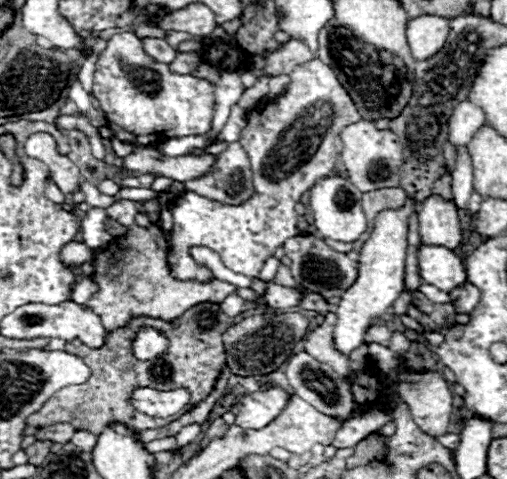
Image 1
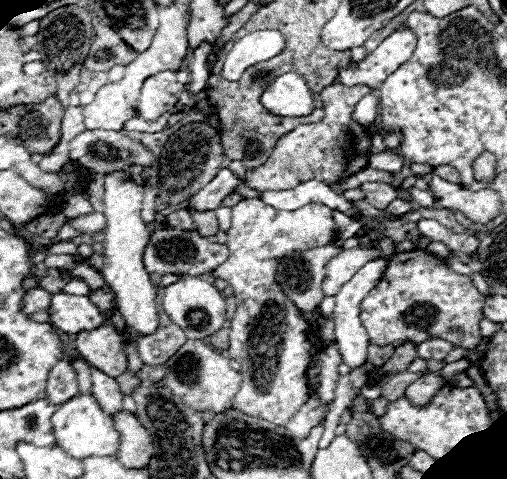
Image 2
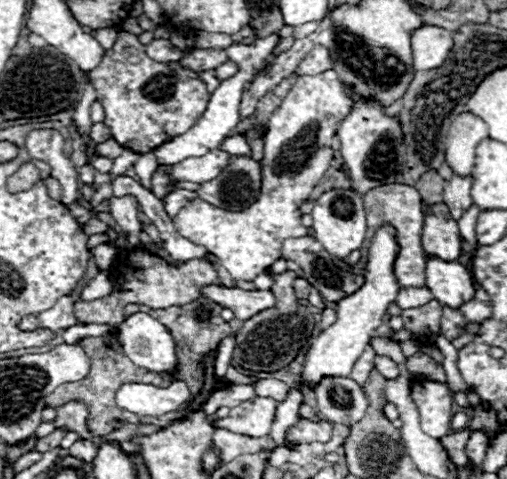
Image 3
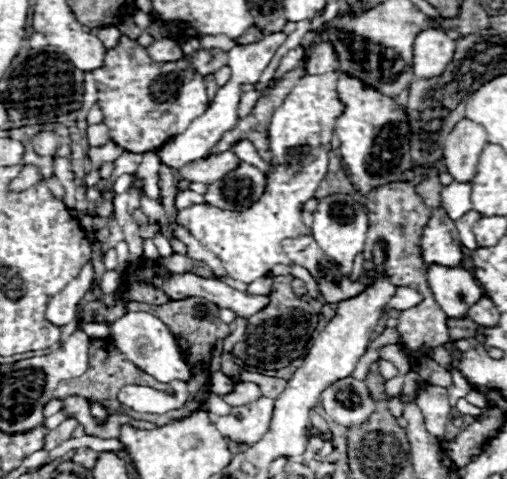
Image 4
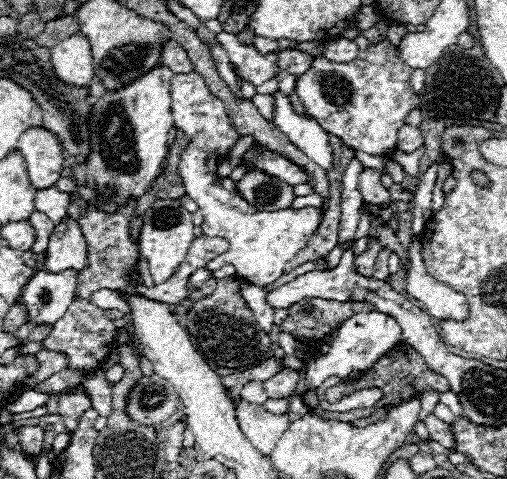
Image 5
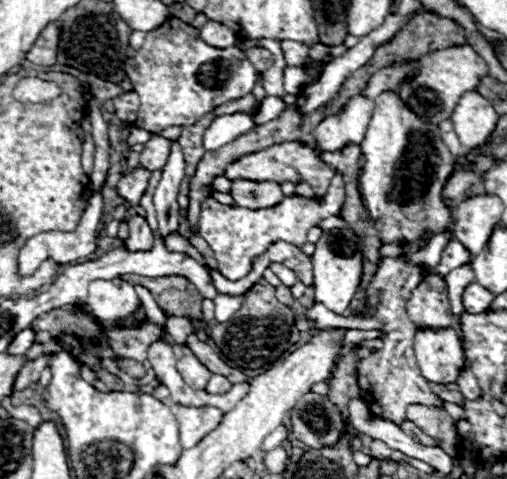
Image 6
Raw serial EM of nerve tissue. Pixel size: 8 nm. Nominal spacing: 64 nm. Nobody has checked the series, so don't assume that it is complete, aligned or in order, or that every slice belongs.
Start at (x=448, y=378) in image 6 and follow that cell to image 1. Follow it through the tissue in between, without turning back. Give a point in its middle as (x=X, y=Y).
(x=439, y=266)

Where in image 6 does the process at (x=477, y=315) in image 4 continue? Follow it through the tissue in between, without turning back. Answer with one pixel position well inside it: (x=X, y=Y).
(x=469, y=385)

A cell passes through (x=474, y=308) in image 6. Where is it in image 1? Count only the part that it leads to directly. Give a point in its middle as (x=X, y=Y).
(x=494, y=216)

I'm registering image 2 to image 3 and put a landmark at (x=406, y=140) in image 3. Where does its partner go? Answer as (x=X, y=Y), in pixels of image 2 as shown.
(x=179, y=405)

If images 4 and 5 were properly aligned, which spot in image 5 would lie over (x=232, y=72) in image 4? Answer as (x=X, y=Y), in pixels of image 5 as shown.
(x=274, y=72)

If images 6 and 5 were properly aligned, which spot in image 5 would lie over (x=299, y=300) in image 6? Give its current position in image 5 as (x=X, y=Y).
(x=193, y=286)

